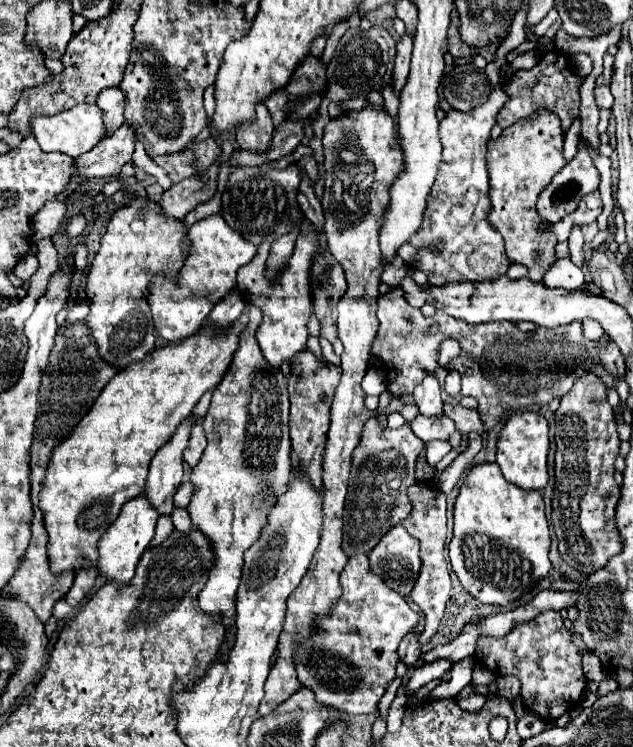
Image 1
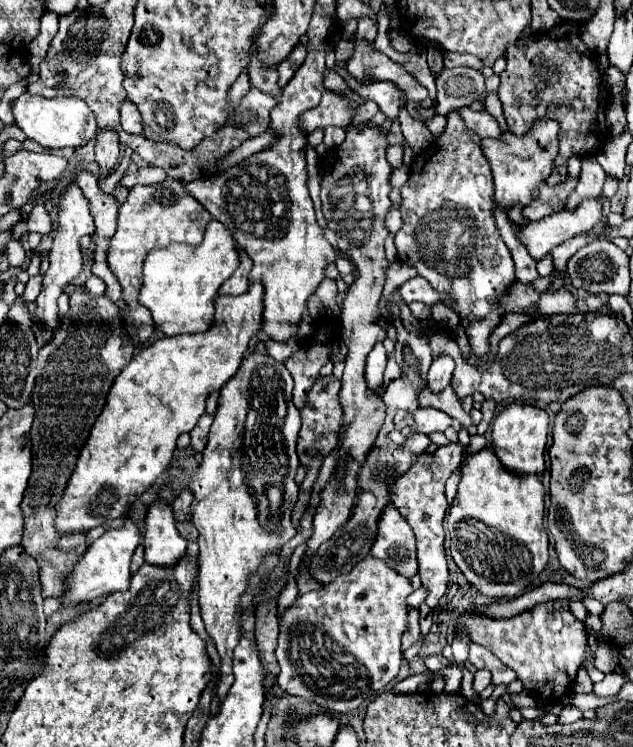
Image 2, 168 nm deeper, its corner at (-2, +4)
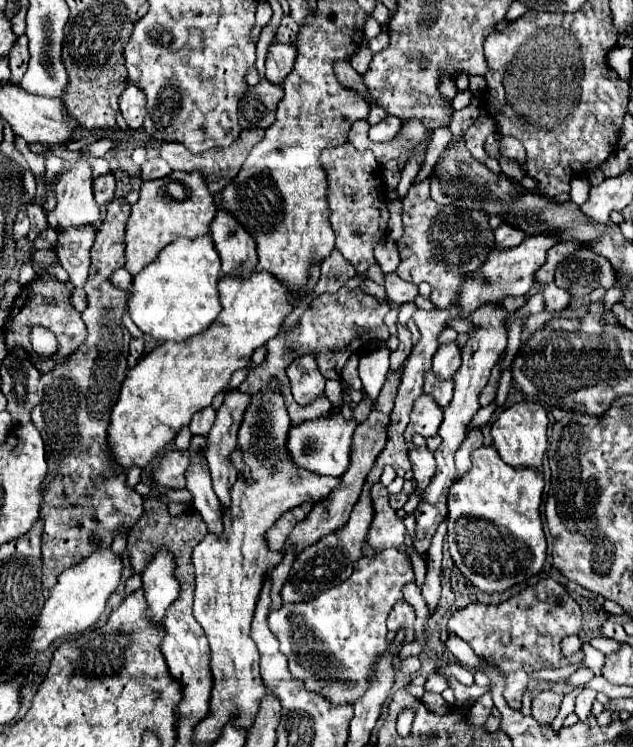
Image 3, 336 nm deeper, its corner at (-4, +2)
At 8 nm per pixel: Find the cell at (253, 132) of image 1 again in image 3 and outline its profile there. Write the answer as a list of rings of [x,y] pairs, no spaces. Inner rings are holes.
[[[260,80],[256,86],[248,88],[240,102],[240,126],[250,128],[270,128],[274,124],[276,104],[280,102],[284,90],[278,84]]]

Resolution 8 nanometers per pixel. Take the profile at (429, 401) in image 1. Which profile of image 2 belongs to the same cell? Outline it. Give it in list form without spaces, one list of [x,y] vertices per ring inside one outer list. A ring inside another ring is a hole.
[[[450,356],[434,358],[434,362],[428,370],[428,388],[432,392],[444,390],[452,380],[452,372],[454,372],[454,360]]]

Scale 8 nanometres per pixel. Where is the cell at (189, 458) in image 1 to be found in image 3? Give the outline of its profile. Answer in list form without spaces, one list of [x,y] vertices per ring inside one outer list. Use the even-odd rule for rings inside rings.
[[[210,406],[200,410],[200,412],[196,412],[192,422],[190,422],[190,432],[194,436],[208,436],[208,432],[210,432],[210,428],[214,424],[214,418],[216,418],[216,412]]]

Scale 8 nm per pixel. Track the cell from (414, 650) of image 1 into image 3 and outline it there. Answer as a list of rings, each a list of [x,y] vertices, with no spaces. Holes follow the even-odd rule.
[[[400,602],[394,606],[394,610],[388,616],[388,630],[398,634],[404,632],[404,644],[414,642],[414,620],[416,620],[416,610],[408,602]]]

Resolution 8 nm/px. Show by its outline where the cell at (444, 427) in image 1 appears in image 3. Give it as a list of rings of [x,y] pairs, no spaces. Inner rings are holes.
[[[424,394],[414,402],[408,432],[430,438],[438,434],[440,422],[442,422],[442,408],[430,396]]]

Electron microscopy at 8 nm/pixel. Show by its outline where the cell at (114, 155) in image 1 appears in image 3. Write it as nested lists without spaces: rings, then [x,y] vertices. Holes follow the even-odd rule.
[[[126,86],[120,96],[120,112],[130,130],[140,130],[146,118],[146,96],[136,86]]]

